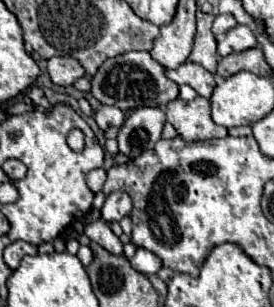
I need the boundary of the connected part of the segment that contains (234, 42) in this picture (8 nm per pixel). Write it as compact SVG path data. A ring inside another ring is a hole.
M238 24L230 32L226 32L224 38L218 42L218 52L220 52L220 56L228 56L232 52L242 52L242 50L254 48L256 44L258 44L258 40L252 34L252 30L248 26Z

